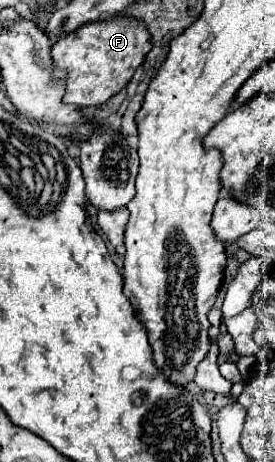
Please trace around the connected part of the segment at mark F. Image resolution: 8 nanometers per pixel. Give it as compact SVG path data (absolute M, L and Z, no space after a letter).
M115 16L109 20L89 22L51 46L51 56L57 64L57 74L67 74L67 92L63 102L77 106L99 106L129 84L137 66L151 50L151 36L137 18Z

